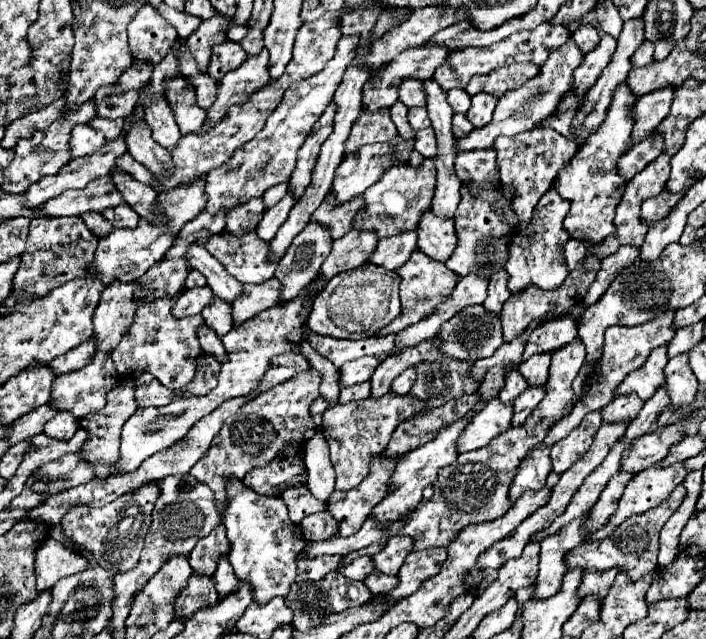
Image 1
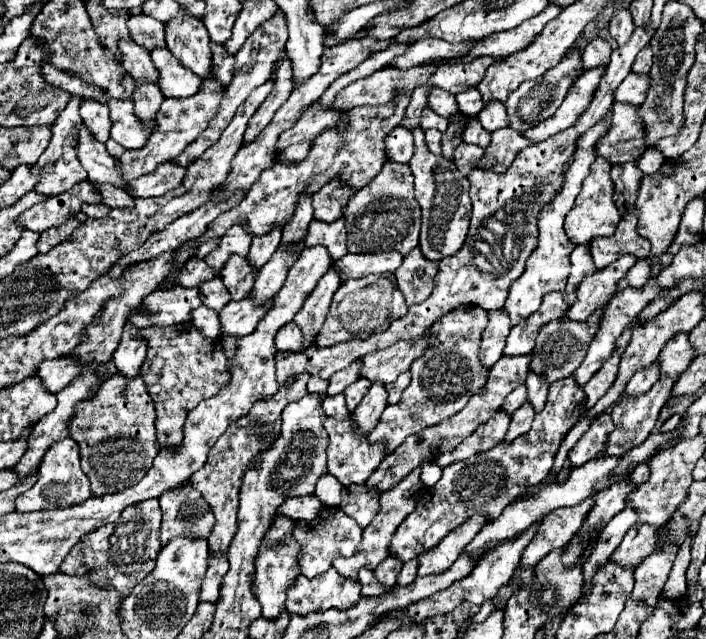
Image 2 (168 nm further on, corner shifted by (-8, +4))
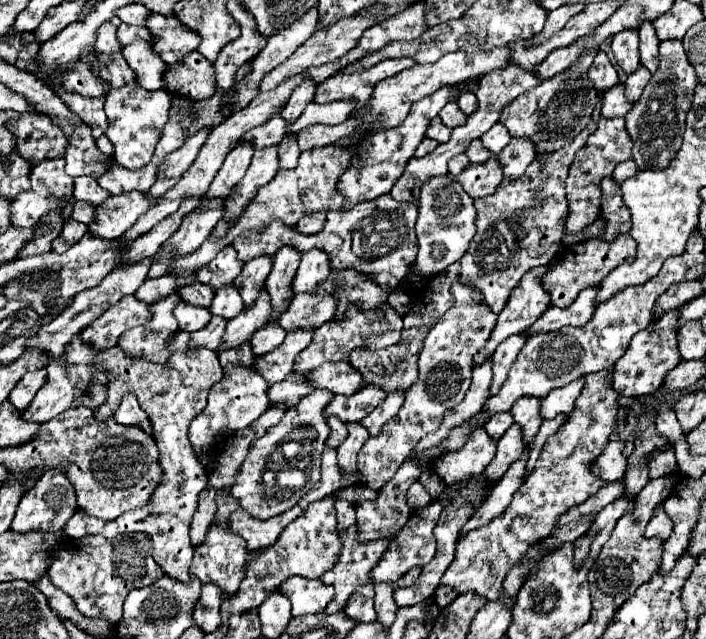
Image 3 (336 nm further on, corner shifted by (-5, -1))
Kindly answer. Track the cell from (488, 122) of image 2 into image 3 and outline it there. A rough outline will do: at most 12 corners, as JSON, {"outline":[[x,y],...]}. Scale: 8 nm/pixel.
{"outline":[[500,123],[482,137],[490,153],[500,153],[508,143],[508,131]]}

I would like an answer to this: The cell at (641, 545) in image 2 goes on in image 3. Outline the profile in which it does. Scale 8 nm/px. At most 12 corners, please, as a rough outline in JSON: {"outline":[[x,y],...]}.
{"outline":[[662,504],[656,507],[644,536],[668,539],[672,521]]}

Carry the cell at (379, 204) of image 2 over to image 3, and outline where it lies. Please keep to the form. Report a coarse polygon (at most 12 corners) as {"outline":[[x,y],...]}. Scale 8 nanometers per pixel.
{"outline":[[414,203],[328,211],[312,237],[272,221],[232,241],[242,263],[284,245],[328,253],[390,293],[414,265]]}

